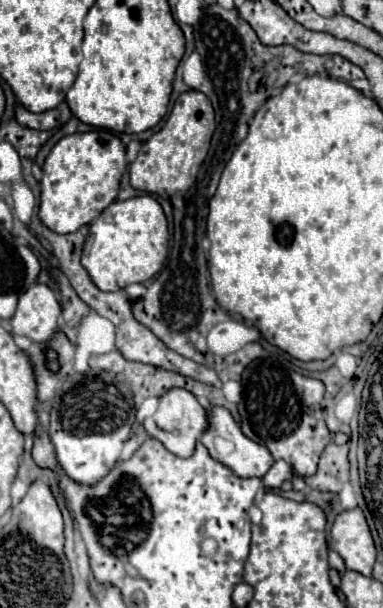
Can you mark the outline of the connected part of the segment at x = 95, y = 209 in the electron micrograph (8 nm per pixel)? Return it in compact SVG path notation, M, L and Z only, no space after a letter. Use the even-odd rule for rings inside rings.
M88 131L88 133L74 133L62 137L44 163L44 175L40 181L40 219L44 225L56 233L72 233L82 225L94 221L118 195L120 177L126 167L126 147L124 143L110 131Z

